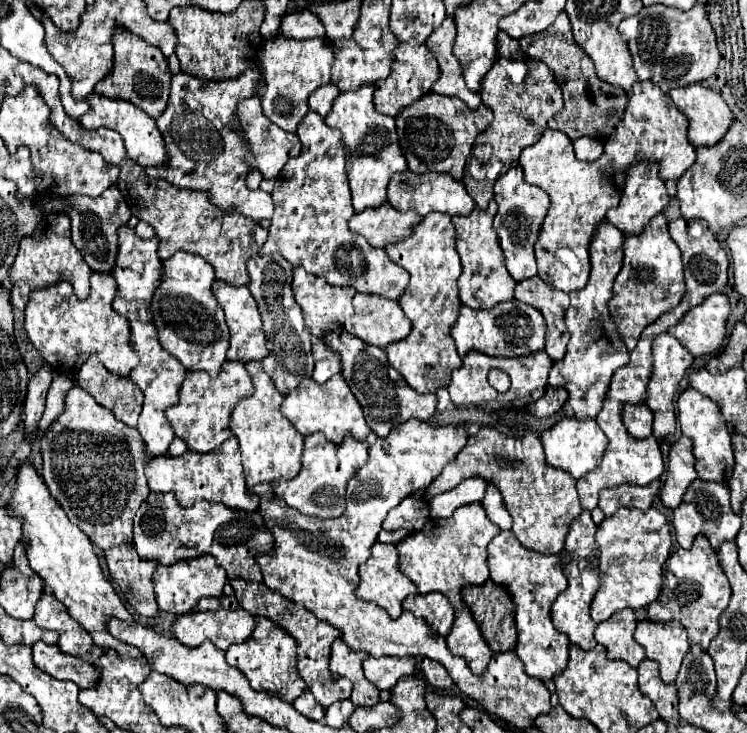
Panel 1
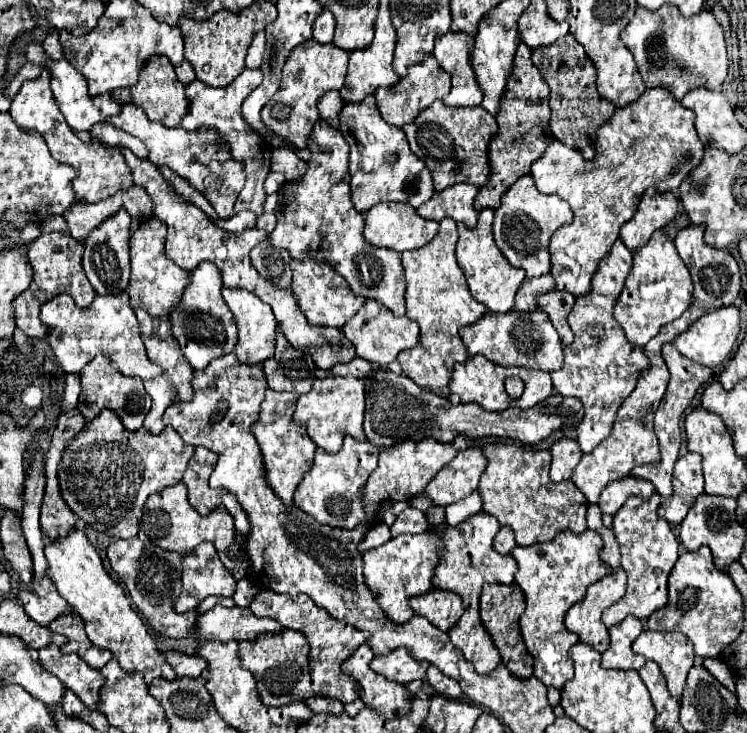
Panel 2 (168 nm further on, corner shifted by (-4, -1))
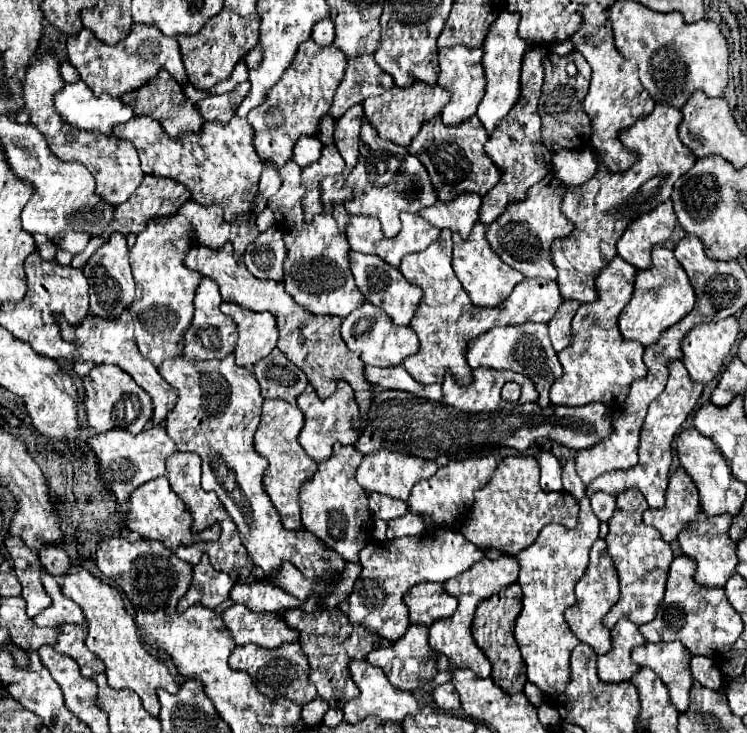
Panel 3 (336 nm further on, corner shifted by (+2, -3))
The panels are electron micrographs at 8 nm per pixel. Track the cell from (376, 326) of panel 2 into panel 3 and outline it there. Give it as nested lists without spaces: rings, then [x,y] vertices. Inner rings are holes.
[[[365,303],[361,309],[353,311],[349,317],[343,319],[341,337],[351,351],[357,351],[361,355],[365,365],[395,367],[395,365],[401,365],[403,359],[407,359],[419,351],[419,339],[417,339],[415,331],[411,327],[395,325],[387,313],[383,313],[379,307],[375,307],[371,303]]]

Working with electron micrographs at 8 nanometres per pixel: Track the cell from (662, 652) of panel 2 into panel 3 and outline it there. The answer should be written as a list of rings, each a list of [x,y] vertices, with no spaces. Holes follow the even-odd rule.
[[[645,643],[635,647],[631,653],[633,661],[639,667],[653,669],[661,681],[667,685],[671,703],[685,713],[689,707],[689,689],[693,687],[695,679],[689,669],[691,653],[681,643]]]

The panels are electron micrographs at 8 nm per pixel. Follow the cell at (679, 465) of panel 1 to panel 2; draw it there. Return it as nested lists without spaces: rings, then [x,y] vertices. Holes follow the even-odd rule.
[[[687,453],[677,459],[673,471],[673,493],[669,499],[663,499],[657,513],[669,523],[681,523],[699,493],[703,493],[701,457],[697,457],[697,453]]]

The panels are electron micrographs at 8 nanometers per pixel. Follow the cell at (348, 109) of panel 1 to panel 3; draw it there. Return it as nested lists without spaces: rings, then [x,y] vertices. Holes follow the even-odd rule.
[[[363,123],[361,127],[361,155],[359,163],[347,175],[347,191],[353,197],[351,201],[345,201],[347,213],[379,219],[385,237],[395,237],[399,233],[401,211],[417,213],[419,209],[437,203],[435,187],[419,159],[409,155],[409,151],[401,145],[381,141],[369,123]],[[369,159],[371,163],[367,163]]]

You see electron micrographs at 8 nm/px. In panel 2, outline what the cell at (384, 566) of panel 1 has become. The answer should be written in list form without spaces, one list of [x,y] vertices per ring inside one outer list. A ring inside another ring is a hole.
[[[421,533],[421,535],[399,535],[389,539],[385,545],[369,549],[363,553],[365,563],[365,583],[377,597],[381,609],[385,615],[395,623],[405,623],[413,617],[413,611],[409,609],[409,599],[415,595],[423,595],[431,585],[433,569],[439,559],[439,547],[441,541],[433,533]]]

